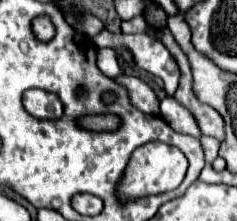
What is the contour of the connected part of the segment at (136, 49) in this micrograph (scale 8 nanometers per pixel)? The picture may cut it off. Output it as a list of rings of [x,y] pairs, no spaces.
[[[108,30],[100,32],[96,38],[94,38],[94,44],[96,46],[110,46],[110,48],[128,48],[132,54],[134,54],[134,60],[136,64],[150,72],[150,74],[156,74],[164,80],[164,90],[166,94],[174,94],[176,88],[178,88],[178,80],[180,80],[180,70],[178,70],[178,64],[174,60],[174,56],[168,52],[168,48],[156,40],[156,38],[150,38],[148,34],[110,34]]]

